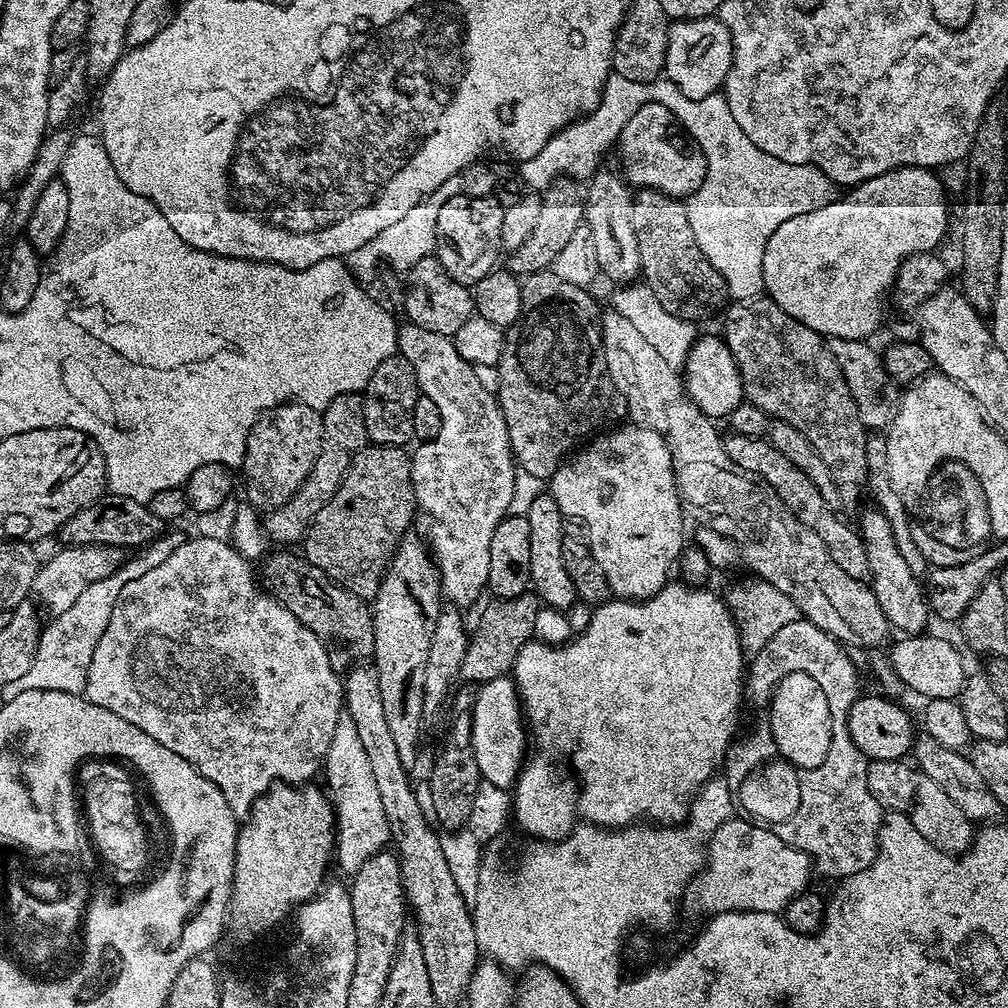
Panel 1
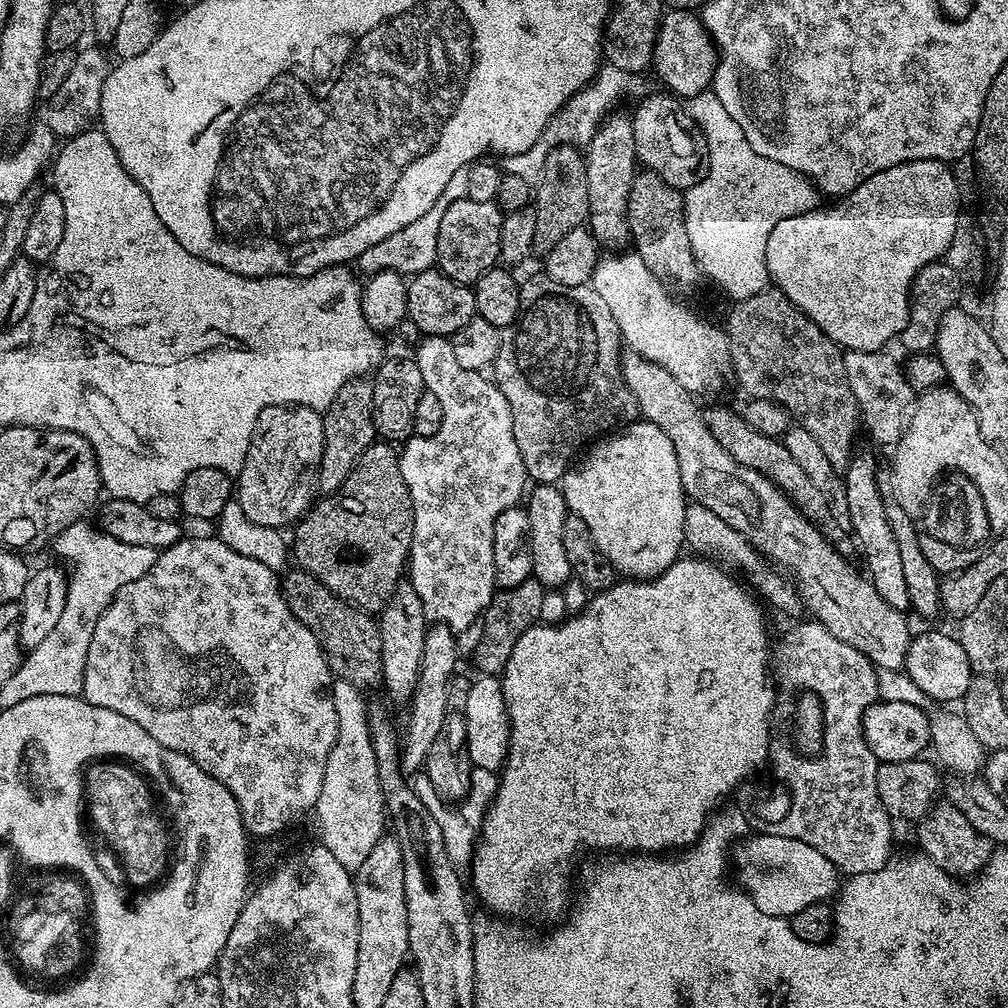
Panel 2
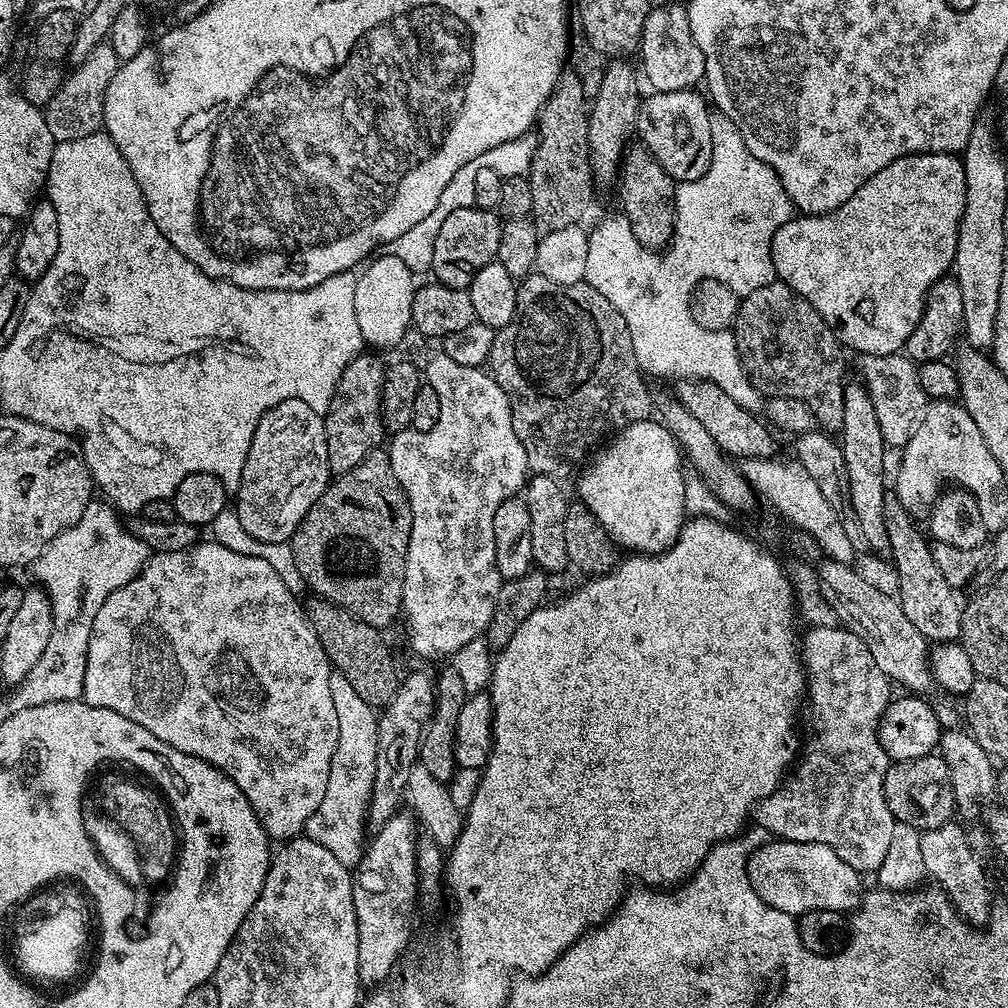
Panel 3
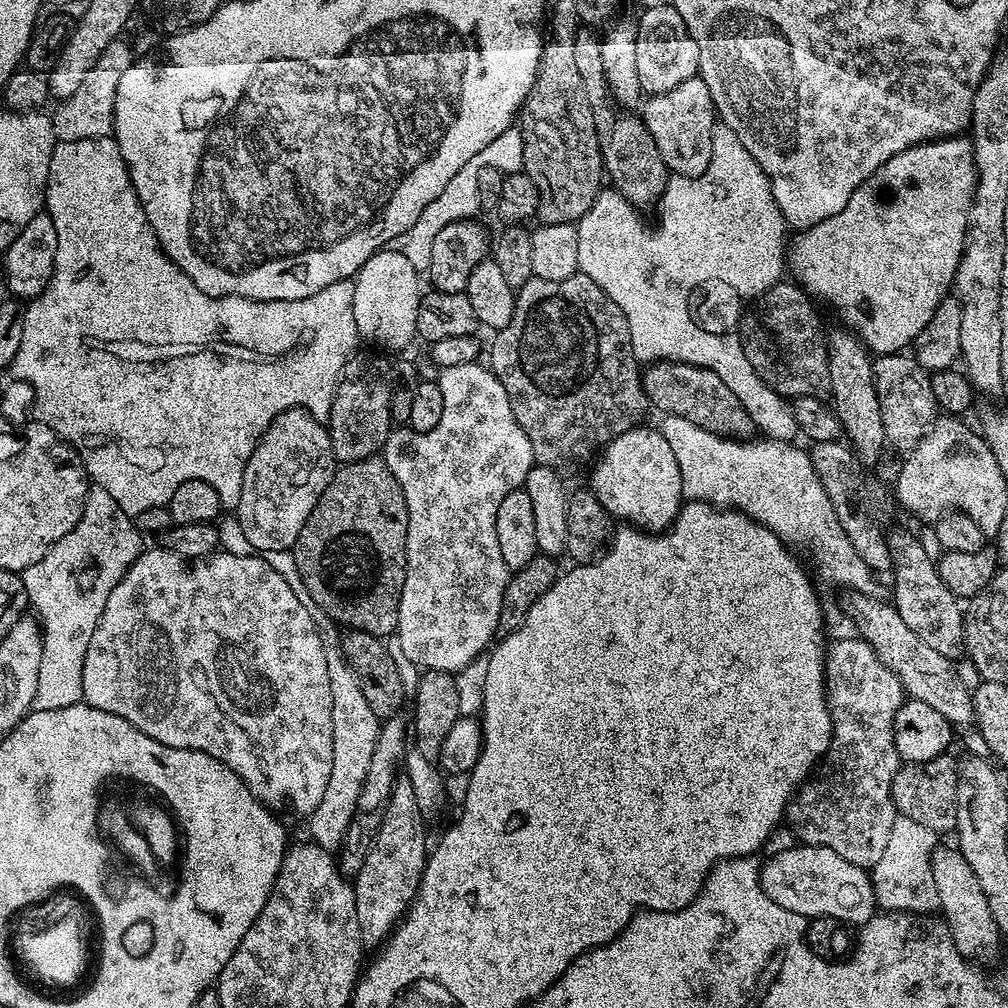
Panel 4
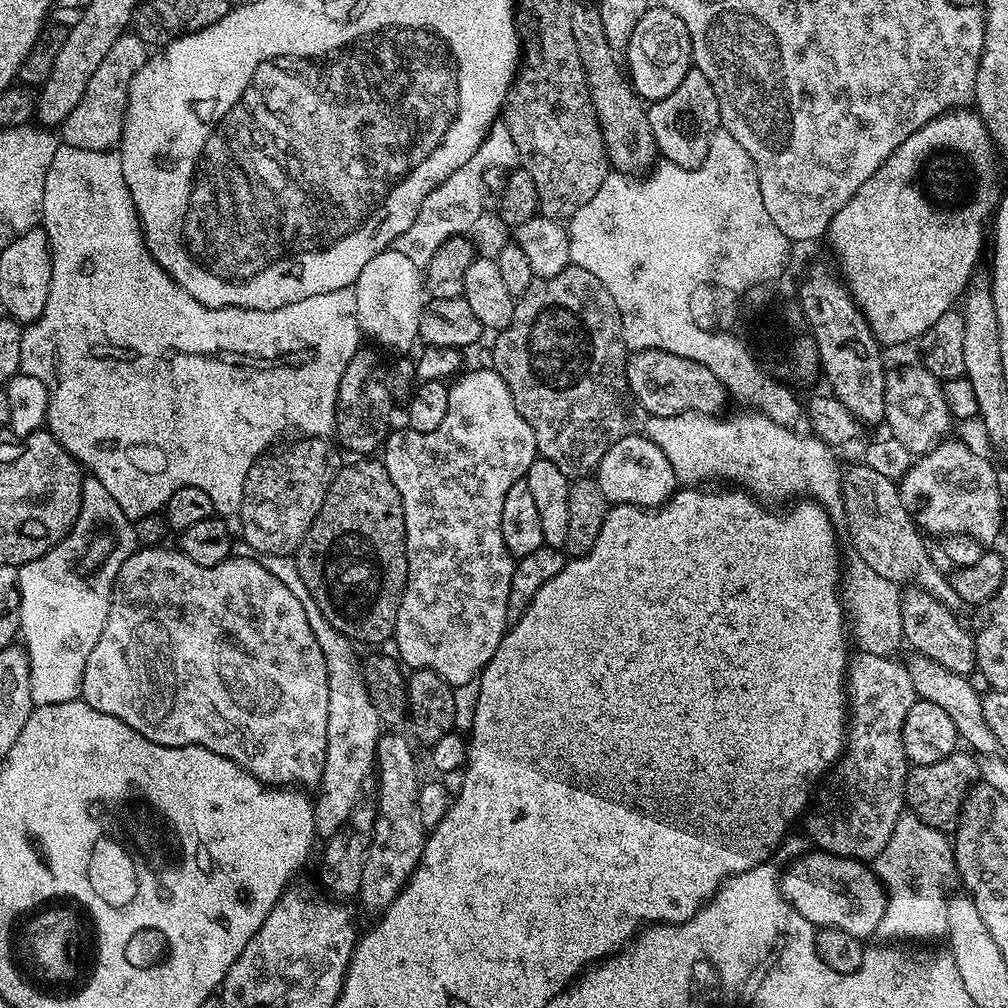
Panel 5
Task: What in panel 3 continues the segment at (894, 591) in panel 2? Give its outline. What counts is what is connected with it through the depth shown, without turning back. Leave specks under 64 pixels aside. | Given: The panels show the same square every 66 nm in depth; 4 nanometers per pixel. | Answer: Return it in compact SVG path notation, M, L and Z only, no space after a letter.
M845 383L842 402L842 426L838 434L838 443L846 462L848 479L848 501L856 515L860 539L869 544L876 552L888 552L886 538L886 518L884 517L884 452L886 445L882 438L882 429L878 427L878 418L874 415L874 404L863 383Z

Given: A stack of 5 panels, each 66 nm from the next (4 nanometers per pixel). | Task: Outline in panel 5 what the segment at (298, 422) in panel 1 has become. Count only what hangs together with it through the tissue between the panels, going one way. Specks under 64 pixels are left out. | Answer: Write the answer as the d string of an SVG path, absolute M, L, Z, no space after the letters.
M296 438L285 452L277 456L265 454L257 460L250 470L248 481L244 487L244 507L238 513L238 521L244 527L244 540L256 554L278 554L292 556L304 541L304 535L316 521L318 510L322 510L322 498L326 498L326 490L330 490L330 482L340 473L342 452L328 438Z

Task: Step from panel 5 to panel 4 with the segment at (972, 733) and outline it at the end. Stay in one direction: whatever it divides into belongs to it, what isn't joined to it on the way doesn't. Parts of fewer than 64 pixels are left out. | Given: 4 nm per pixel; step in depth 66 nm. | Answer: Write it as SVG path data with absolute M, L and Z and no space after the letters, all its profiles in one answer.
M856 594L851 598L850 611L859 635L871 646L874 654L878 654L884 667L894 670L905 693L911 699L926 702L926 706L938 710L938 714L942 714L942 718L949 720L953 726L971 725L972 693L959 681L953 661L938 654L938 650L933 650L931 646L926 646L926 642L922 642L922 638L918 638L906 622L902 622L898 610L891 603L883 604L870 594Z

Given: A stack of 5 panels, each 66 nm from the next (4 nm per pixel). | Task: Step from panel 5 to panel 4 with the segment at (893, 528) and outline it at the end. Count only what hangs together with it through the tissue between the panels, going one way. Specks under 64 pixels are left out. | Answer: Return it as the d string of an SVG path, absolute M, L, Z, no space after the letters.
M840 440L813 443L811 447L810 455L814 468L818 478L826 486L826 494L829 495L830 502L834 502L834 514L838 514L838 522L842 522L842 530L846 530L846 538L850 538L854 550L858 550L862 562L866 562L866 566L870 566L873 573L881 574L880 572L884 571L887 573L892 567L892 549L886 536L884 540L879 518L868 509L868 504L864 501L864 491L867 490L868 484L864 481L865 469L858 461L856 453L847 443Z

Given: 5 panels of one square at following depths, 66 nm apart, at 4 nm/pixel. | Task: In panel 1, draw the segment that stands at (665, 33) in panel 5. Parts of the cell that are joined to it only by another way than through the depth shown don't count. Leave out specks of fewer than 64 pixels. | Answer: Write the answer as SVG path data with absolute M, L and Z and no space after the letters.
M718 18L707 20L678 20L668 25L666 62L663 75L686 98L701 100L717 95L724 87L724 80L730 74L732 65L732 39L730 30Z

